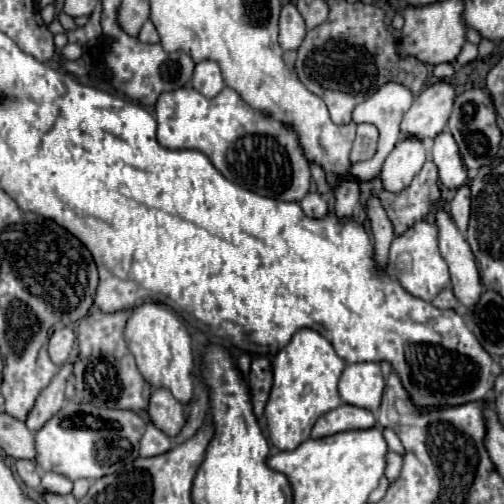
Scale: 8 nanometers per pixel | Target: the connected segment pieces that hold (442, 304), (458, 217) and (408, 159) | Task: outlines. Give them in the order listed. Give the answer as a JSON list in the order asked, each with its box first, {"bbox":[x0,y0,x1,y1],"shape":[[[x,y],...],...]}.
[{"bbox":[433,288,459,310],"shape":[[[445,288],[445,290],[441,290],[441,294],[433,300],[433,306],[441,308],[441,310],[451,310],[451,308],[457,308],[459,302],[457,302],[453,290],[451,290],[451,288]]]},{"bbox":[451,184,471,232],"shape":[[[465,184],[457,190],[455,198],[451,200],[451,218],[461,232],[467,230],[467,222],[469,222],[469,210],[471,210],[471,198],[469,196],[471,196],[471,190]]]},{"bbox":[381,136,427,192],"shape":[[[415,136],[401,138],[395,144],[393,152],[387,156],[381,170],[381,180],[385,184],[385,190],[401,192],[401,188],[409,186],[413,176],[421,170],[427,158],[425,152],[427,152],[427,146],[423,140]]]}]

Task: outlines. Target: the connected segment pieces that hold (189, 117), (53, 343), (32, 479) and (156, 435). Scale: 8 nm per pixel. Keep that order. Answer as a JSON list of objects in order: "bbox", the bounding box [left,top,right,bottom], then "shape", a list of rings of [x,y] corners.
[{"bbox":[155,88,309,202],"shape":[[[177,88],[159,96],[155,106],[157,140],[165,148],[193,148],[205,152],[213,166],[235,184],[283,202],[299,202],[309,192],[309,162],[297,142],[297,134],[281,122],[249,108],[241,96],[223,88],[213,100],[193,88]]]},{"bbox":[49,326,75,364],"shape":[[[69,326],[55,330],[51,340],[49,340],[49,356],[51,356],[51,360],[55,364],[67,362],[67,358],[73,352],[73,346],[75,346],[75,332]]]},{"bbox":[15,460,41,488],"shape":[[[15,460],[15,468],[17,468],[17,474],[21,476],[21,480],[31,486],[31,488],[39,488],[41,484],[41,474],[35,466],[35,462],[31,460]]]},{"bbox":[141,422,171,456],"shape":[[[149,422],[141,438],[141,456],[159,456],[159,454],[165,454],[167,450],[171,450],[169,436],[165,436],[159,428],[155,428]]]}]

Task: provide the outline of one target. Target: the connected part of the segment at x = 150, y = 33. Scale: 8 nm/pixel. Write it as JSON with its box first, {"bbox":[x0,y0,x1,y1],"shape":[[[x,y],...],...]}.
{"bbox":[139,20,159,44],"shape":[[[147,20],[147,22],[143,24],[143,28],[141,28],[141,32],[139,32],[139,40],[141,40],[141,42],[151,42],[151,44],[159,42],[159,34],[157,34],[157,30],[155,30],[155,26],[153,26],[151,20]]]}

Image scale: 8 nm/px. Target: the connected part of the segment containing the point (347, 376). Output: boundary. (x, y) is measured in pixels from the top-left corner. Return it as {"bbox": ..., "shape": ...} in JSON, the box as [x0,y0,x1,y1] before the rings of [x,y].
{"bbox":[339,362,385,412],"shape":[[[379,362],[347,364],[339,378],[339,394],[343,402],[377,412],[383,396],[385,380]]]}

